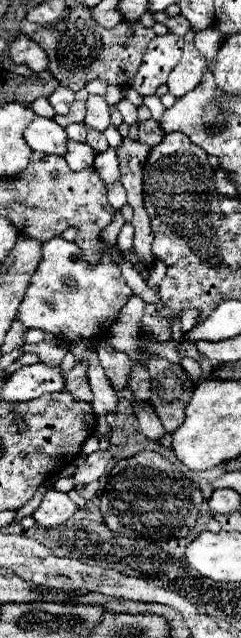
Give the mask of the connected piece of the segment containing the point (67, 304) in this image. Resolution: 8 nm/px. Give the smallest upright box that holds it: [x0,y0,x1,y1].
[18,237,132,343]

